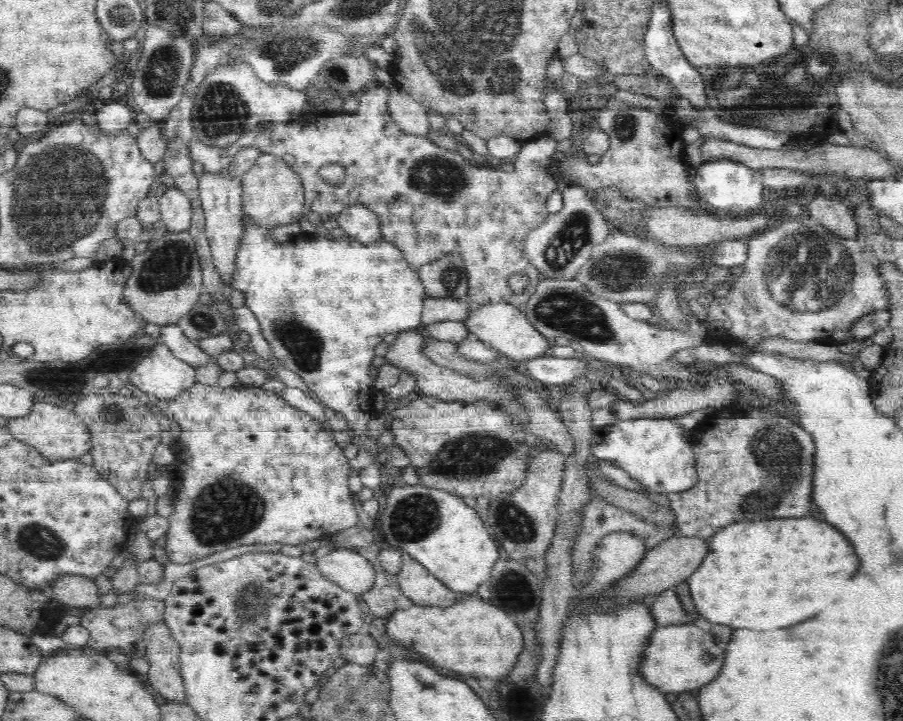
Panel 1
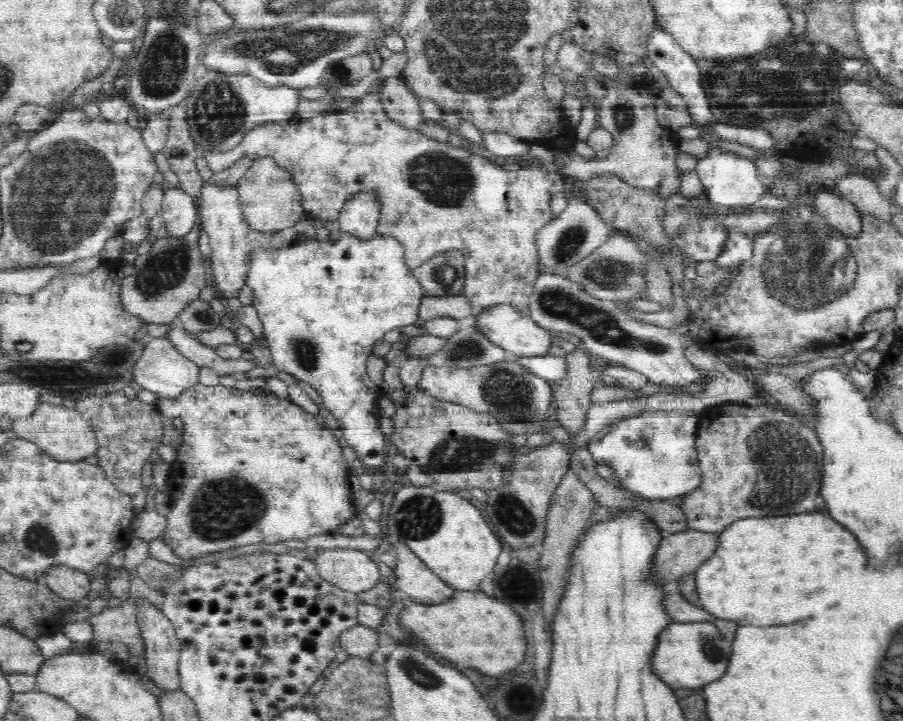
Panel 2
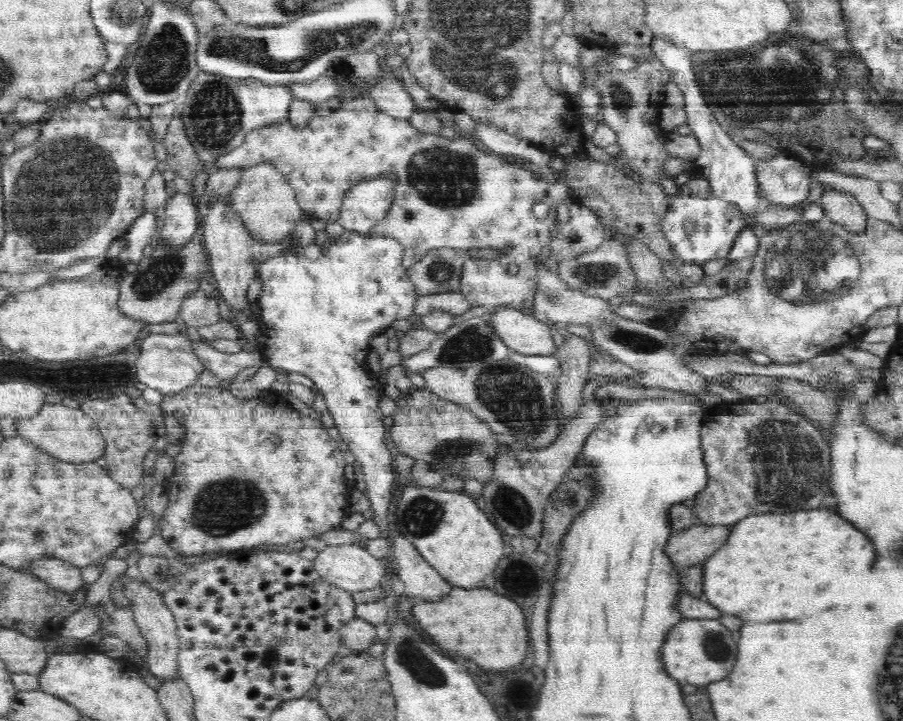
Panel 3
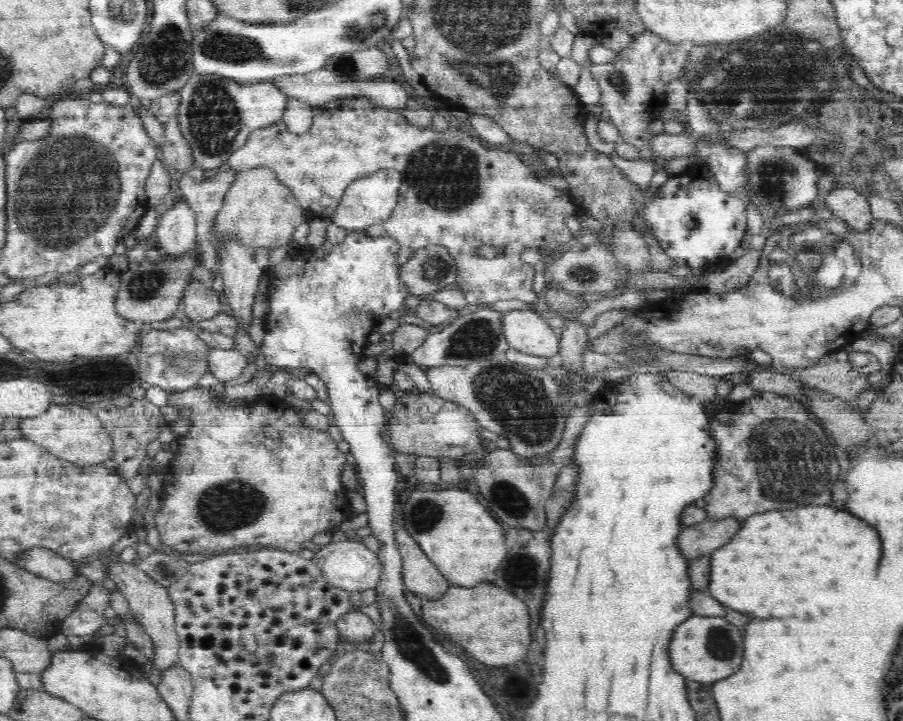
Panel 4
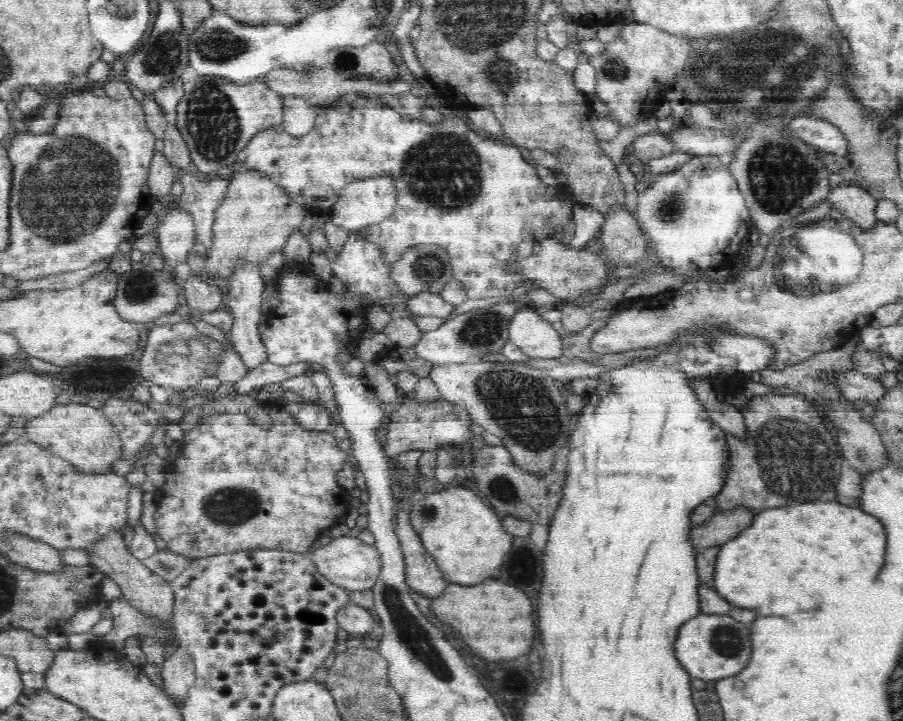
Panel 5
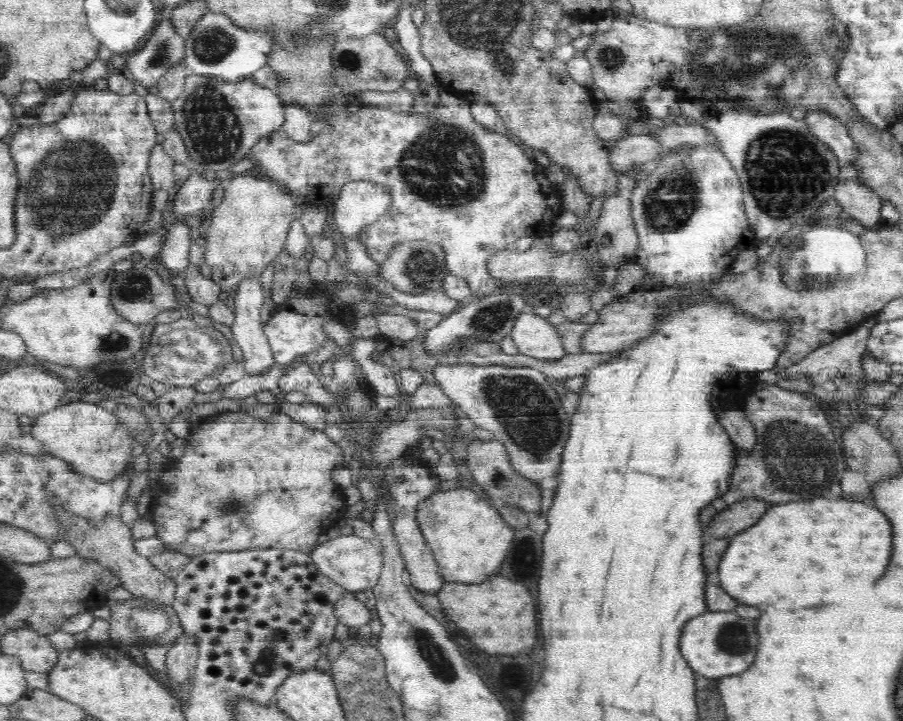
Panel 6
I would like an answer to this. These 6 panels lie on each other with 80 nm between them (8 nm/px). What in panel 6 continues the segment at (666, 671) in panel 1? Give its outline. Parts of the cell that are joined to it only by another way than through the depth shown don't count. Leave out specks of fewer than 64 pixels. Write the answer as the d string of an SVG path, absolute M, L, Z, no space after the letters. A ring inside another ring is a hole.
M734 611L703 612L691 618L684 626L679 640L680 654L687 660L696 674L702 674L710 680L721 679L744 672L756 656L758 636L756 620L740 618Z

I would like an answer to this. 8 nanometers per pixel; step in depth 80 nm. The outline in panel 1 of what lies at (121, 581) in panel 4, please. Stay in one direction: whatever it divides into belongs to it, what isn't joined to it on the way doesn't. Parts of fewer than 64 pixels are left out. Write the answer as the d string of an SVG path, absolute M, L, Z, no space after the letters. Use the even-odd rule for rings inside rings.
M164 622L146 626L144 630L145 658L150 665L147 672L152 688L167 702L185 704L187 696L180 672L181 646Z

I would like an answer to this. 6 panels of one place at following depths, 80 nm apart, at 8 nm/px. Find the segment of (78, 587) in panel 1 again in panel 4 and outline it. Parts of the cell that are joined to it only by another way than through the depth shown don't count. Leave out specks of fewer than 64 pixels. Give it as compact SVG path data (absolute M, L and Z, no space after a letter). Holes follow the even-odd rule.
M28 548L15 558L28 572L55 582L68 582L77 574L72 561L48 549Z

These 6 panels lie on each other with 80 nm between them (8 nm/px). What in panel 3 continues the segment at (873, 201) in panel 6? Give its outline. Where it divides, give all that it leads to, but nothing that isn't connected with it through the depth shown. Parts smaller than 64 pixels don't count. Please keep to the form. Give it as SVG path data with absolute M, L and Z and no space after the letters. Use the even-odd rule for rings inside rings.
M832 189L817 192L815 197L830 221L841 224L848 232L864 232L868 216L852 194Z

